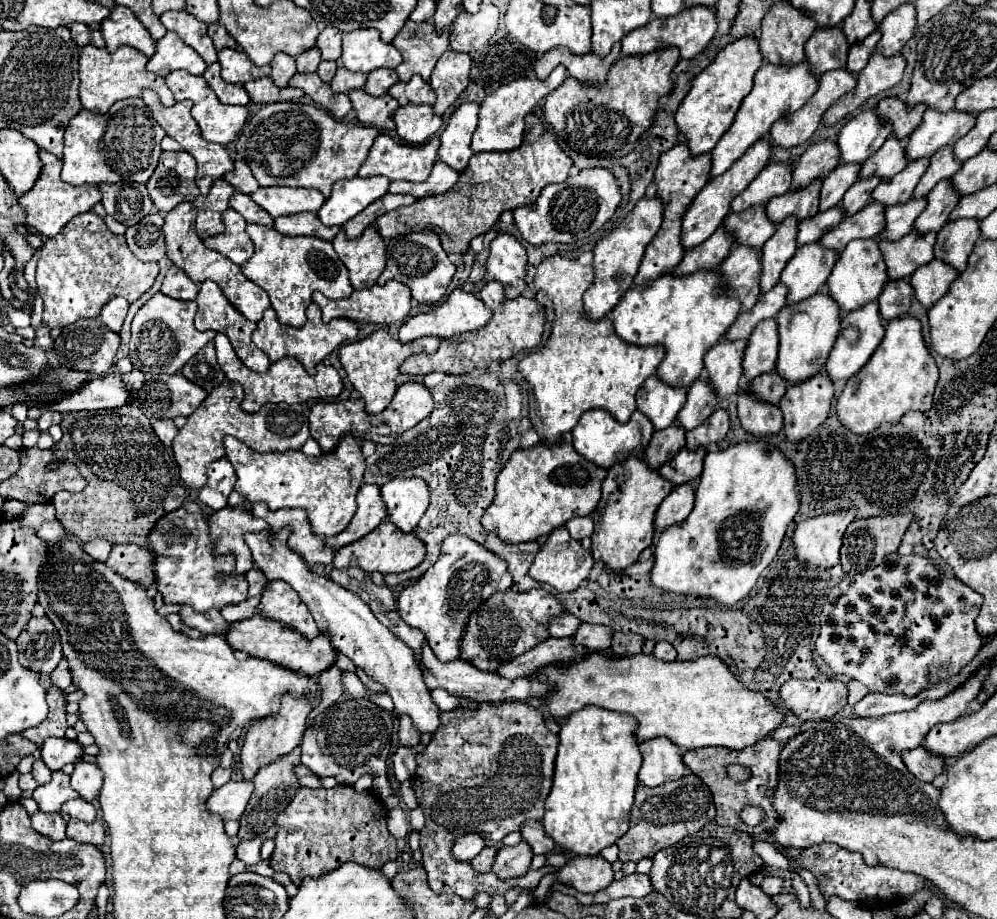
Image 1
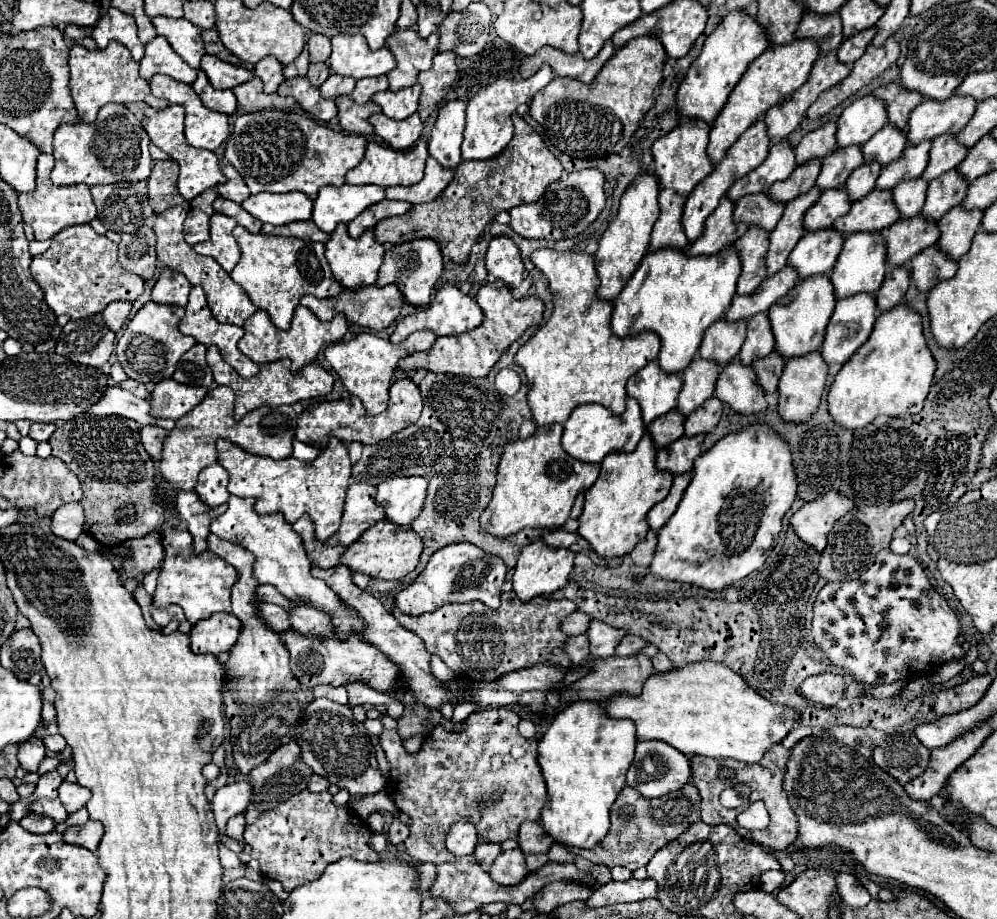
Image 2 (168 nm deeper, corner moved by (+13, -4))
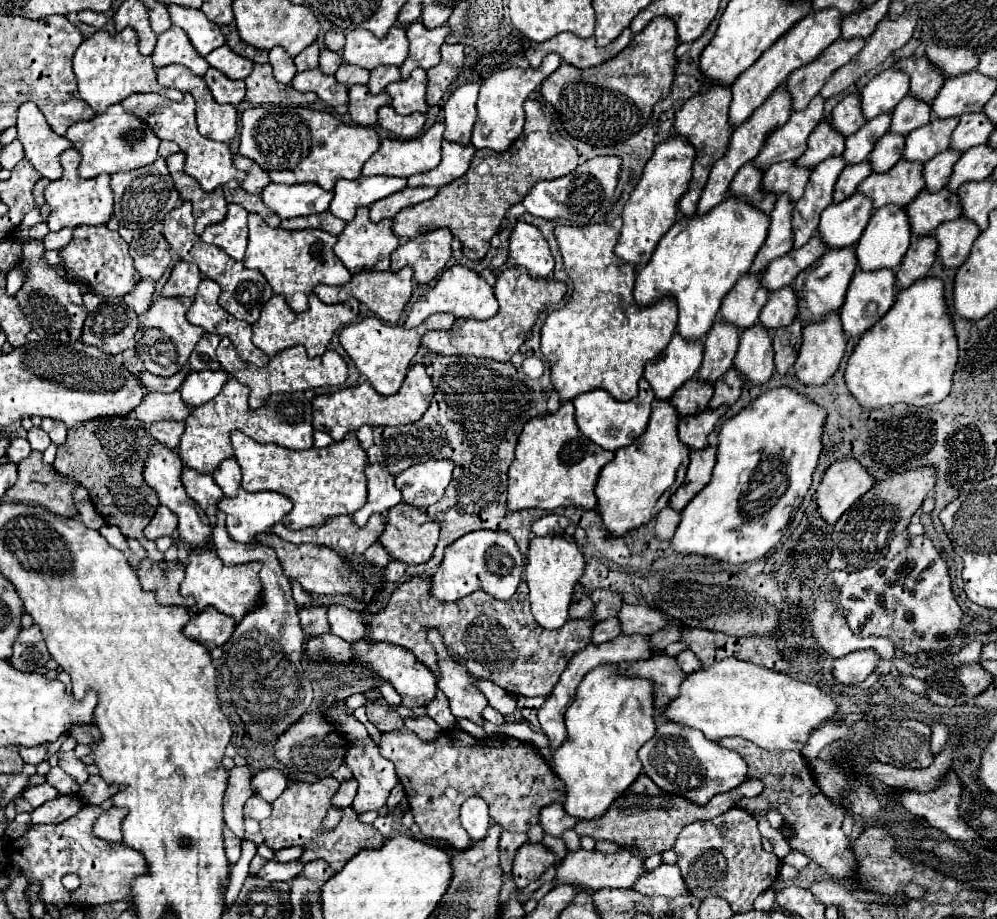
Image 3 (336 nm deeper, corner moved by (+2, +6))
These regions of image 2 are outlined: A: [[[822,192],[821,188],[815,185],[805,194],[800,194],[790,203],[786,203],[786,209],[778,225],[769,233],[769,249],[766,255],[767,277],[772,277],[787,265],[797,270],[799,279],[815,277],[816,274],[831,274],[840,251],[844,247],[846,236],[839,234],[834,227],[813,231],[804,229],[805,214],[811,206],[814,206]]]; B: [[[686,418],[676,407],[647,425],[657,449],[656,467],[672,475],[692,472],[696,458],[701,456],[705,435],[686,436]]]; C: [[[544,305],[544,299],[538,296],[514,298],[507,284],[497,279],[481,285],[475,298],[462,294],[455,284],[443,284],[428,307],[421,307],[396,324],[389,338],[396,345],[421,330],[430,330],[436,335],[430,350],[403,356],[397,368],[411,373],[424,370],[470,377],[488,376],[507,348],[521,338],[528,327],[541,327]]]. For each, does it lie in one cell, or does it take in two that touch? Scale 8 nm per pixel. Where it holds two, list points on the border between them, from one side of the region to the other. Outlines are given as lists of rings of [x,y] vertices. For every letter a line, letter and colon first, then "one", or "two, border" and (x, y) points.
A: two, border (805, 231), (789, 253), (786, 260), (787, 264)
B: two, border (684, 435), (670, 442), (657, 449)
C: two, border (475, 298), (483, 311), (482, 321), (469, 331), (436, 337)

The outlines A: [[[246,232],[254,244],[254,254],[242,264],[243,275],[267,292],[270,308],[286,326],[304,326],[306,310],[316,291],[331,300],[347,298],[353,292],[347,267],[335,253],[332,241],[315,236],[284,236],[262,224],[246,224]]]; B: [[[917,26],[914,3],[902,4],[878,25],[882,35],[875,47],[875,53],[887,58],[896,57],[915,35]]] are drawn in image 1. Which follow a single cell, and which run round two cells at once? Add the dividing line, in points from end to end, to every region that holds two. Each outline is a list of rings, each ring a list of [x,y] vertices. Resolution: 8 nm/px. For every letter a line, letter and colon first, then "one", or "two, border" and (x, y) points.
A: one
B: one

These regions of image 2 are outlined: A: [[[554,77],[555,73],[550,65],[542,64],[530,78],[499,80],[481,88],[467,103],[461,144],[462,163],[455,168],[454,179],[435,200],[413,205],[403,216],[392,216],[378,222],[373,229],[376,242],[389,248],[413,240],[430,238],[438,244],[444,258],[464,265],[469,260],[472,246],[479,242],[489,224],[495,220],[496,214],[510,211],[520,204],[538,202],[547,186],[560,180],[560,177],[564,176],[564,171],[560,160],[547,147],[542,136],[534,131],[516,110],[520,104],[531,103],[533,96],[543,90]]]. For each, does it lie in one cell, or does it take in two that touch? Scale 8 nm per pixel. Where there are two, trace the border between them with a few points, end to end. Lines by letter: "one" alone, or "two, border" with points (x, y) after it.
A: two, border (515, 112), (510, 117), (513, 125), (512, 137), (499, 153), (487, 159), (462, 161)

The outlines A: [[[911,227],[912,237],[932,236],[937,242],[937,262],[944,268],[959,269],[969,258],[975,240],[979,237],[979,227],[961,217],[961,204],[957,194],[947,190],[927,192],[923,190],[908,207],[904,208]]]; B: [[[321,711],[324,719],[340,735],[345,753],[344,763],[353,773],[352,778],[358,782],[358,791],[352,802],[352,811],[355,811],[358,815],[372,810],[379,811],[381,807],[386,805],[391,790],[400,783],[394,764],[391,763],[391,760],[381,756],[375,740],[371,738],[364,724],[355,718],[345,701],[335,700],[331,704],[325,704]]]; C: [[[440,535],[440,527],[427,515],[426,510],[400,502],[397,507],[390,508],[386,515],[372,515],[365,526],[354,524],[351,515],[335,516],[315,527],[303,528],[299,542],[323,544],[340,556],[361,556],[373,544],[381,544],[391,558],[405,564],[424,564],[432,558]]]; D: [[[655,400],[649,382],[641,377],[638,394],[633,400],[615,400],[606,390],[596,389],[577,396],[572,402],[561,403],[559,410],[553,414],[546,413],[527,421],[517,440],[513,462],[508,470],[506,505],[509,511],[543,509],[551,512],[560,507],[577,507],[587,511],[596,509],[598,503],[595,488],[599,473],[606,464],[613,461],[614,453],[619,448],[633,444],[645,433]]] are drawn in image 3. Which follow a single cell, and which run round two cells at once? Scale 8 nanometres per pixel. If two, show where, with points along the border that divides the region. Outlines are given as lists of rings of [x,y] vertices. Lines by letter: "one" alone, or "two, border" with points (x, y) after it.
A: two, border (960, 217), (951, 221), (945, 221), (936, 229), (934, 234)
B: one
C: two, border (386, 515), (382, 532), (376, 539), (377, 542)
D: two, border (572, 402), (574, 421), (578, 430), (585, 437), (613, 453)

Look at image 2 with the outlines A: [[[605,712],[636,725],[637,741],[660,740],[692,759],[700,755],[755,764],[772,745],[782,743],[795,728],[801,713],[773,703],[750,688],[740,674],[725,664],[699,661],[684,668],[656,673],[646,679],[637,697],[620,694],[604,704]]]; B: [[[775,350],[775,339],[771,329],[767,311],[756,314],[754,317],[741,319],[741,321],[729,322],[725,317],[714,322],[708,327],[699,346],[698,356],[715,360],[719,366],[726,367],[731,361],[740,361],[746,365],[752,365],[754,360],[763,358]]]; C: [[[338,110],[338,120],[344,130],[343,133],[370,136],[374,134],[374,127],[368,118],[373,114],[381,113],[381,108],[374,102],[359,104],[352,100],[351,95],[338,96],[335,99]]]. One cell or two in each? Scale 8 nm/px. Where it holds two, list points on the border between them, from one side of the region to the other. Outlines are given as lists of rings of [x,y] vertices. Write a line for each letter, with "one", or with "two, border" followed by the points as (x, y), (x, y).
A: one
B: two, border (747, 319), (745, 338), (736, 359)
C: one

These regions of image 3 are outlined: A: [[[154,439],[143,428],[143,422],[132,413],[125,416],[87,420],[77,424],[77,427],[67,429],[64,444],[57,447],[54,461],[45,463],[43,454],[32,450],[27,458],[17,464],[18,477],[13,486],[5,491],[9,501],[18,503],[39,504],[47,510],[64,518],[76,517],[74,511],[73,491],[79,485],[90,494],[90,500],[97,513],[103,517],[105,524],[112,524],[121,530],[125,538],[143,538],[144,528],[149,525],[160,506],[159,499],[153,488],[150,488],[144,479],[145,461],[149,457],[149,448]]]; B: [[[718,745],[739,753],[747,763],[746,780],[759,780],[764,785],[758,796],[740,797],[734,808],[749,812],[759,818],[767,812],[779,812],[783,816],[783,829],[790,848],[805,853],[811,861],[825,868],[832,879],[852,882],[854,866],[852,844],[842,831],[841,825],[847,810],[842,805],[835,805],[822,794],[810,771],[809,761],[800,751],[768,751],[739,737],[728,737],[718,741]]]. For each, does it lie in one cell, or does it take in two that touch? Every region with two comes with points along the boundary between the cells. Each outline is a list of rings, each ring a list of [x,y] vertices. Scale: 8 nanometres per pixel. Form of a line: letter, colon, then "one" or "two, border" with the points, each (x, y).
A: two, border (52, 462), (52, 465), (58, 471), (69, 475), (80, 484)
B: one

